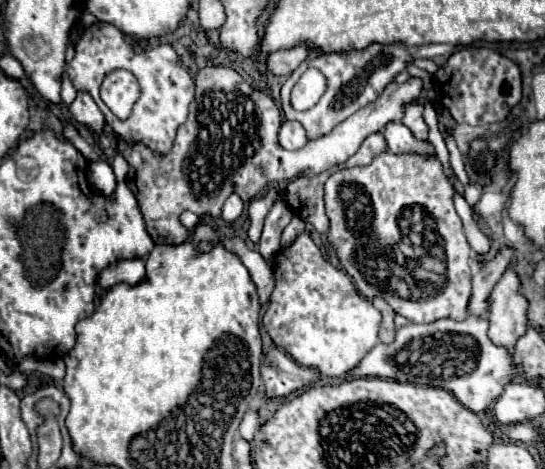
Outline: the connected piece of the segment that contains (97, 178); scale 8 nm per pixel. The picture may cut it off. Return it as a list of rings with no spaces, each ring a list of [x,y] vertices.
[[[98,161],[98,163],[90,163],[90,181],[92,185],[102,193],[102,195],[110,195],[116,189],[116,177],[112,167],[106,161]]]

